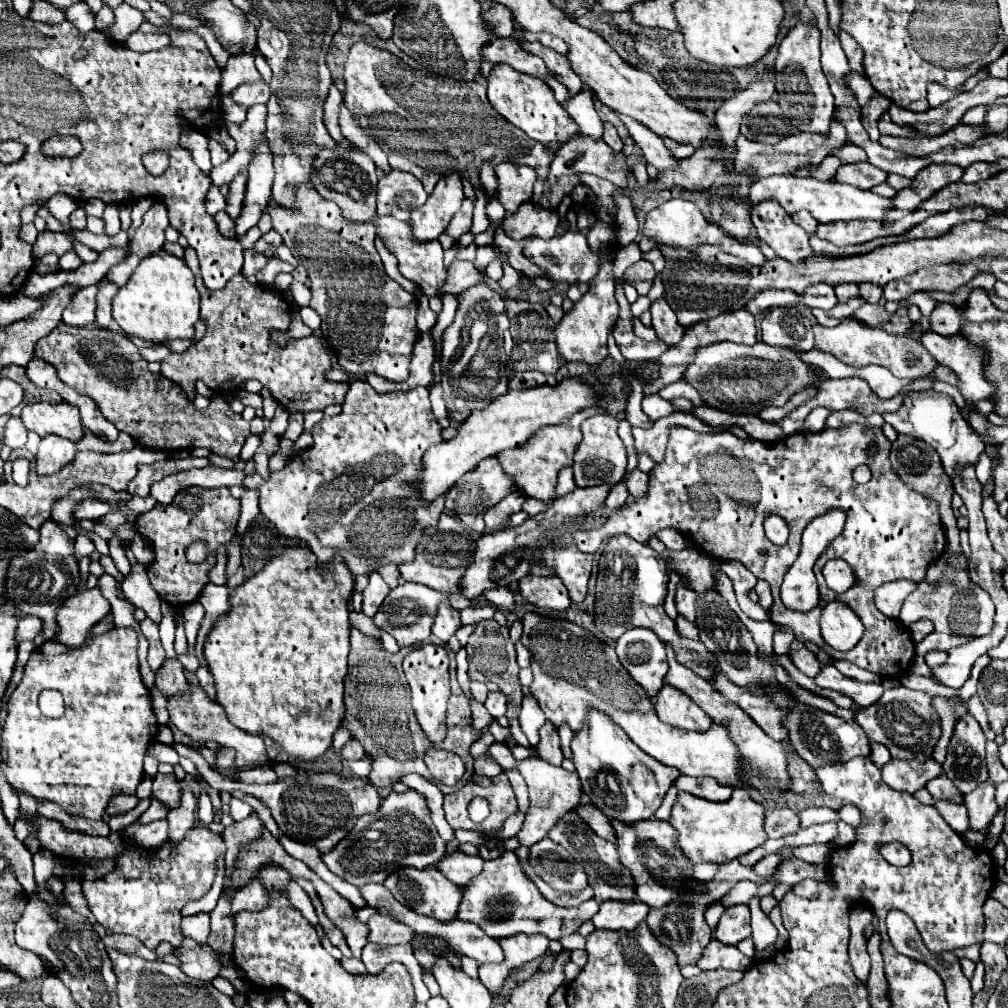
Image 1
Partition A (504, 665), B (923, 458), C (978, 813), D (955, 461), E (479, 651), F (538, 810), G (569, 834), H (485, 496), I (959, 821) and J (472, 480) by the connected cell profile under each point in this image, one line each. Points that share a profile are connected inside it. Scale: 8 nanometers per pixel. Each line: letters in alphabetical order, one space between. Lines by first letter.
A E
B
C
D
F
G
H J
I

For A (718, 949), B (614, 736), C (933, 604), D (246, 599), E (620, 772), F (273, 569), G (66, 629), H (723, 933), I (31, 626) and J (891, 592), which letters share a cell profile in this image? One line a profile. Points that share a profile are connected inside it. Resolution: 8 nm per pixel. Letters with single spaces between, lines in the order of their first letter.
A
B E
C
D F
G
H
I
J

